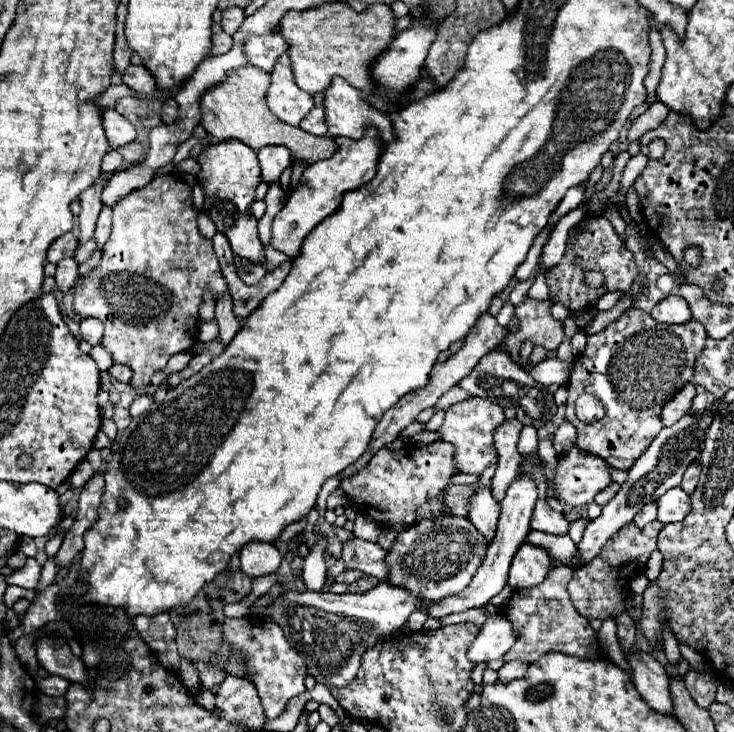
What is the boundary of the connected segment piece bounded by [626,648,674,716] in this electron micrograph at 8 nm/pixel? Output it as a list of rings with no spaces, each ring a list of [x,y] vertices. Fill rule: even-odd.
[[[636,648],[626,654],[626,660],[634,672],[634,686],[642,700],[660,714],[674,716],[672,696],[670,696],[670,680],[660,662],[656,662],[650,654],[640,654]]]

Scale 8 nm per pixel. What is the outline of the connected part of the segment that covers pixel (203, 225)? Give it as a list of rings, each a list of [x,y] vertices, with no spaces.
[[[204,212],[198,216],[198,230],[200,230],[200,232],[202,232],[202,236],[206,236],[208,240],[212,240],[212,238],[214,238],[216,226],[214,226],[214,222],[212,222]]]

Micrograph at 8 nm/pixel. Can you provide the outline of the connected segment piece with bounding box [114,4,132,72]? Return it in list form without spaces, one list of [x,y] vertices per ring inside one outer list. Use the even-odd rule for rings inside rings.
[[[120,4],[118,6],[118,26],[116,26],[116,46],[114,46],[114,62],[116,62],[118,72],[124,72],[126,66],[130,64],[130,58],[132,58],[130,46],[126,44],[126,36],[124,36],[126,12],[128,12],[128,8],[124,4]]]

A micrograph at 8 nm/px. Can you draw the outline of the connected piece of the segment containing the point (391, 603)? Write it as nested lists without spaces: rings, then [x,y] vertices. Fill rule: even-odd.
[[[384,582],[364,594],[286,592],[278,596],[266,616],[284,628],[288,642],[300,652],[316,682],[342,688],[354,680],[366,648],[400,630],[414,608],[418,608],[418,596]]]

